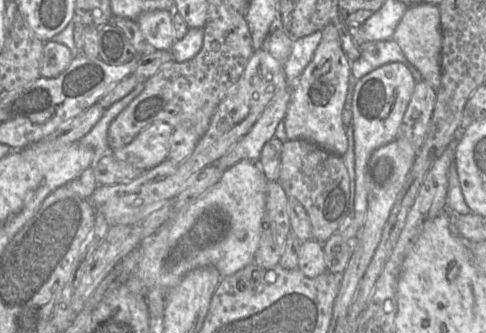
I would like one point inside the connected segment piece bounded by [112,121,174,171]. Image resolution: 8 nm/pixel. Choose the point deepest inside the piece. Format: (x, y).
(150, 147)

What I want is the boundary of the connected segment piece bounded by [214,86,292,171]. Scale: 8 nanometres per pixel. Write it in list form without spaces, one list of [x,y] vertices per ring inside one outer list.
[[[292,86],[281,90],[265,108],[251,130],[214,165],[221,171],[225,171],[244,159],[258,163],[264,144],[274,137],[278,123],[286,115],[291,95]]]

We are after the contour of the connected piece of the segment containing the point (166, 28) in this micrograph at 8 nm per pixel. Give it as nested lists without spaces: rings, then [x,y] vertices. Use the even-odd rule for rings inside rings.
[[[174,11],[143,12],[136,22],[150,49],[170,51],[175,35],[172,24]]]

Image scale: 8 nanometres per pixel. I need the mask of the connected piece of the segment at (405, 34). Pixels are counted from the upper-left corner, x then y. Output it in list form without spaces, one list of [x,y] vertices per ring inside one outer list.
[[[419,3],[408,6],[394,31],[392,39],[399,45],[405,57],[421,73],[435,91],[441,84],[441,48],[442,33],[438,5]]]

